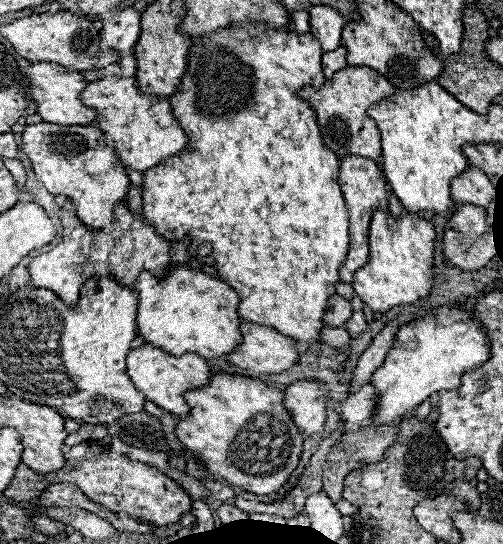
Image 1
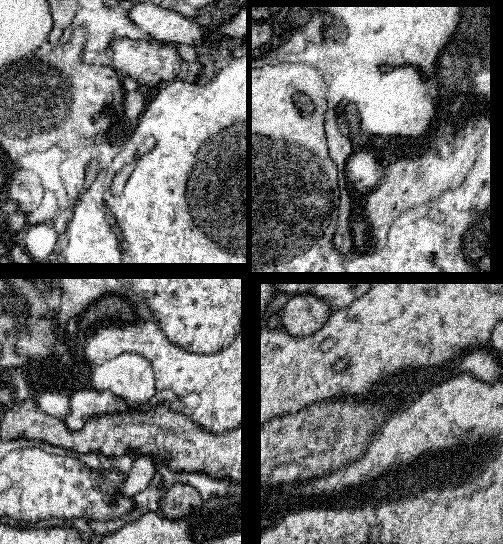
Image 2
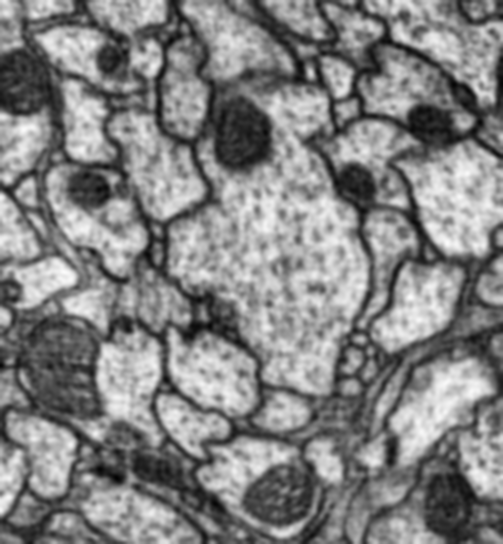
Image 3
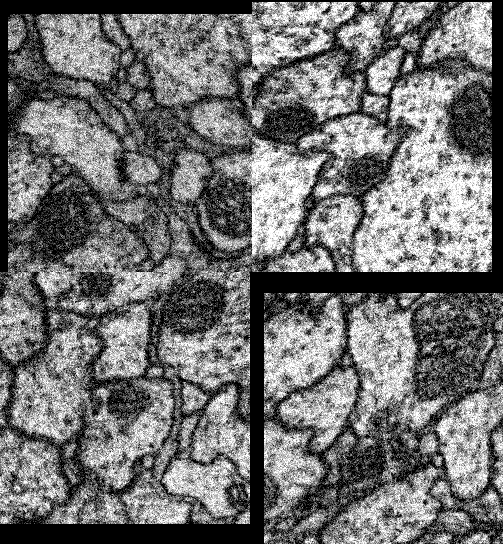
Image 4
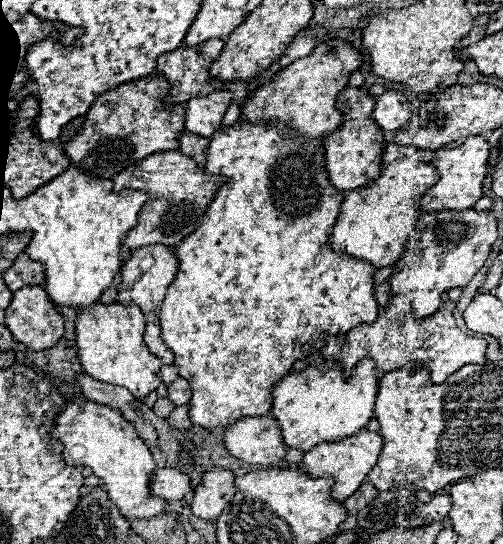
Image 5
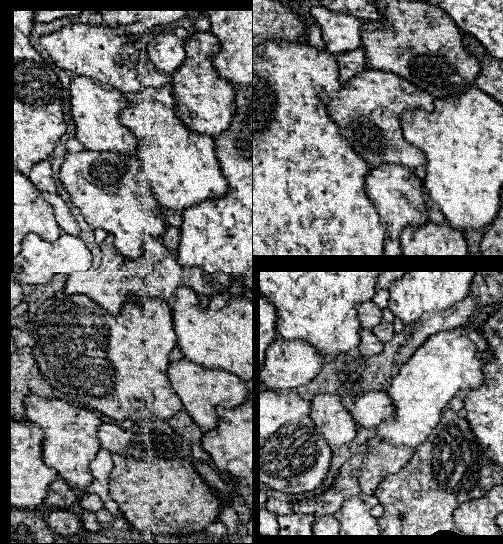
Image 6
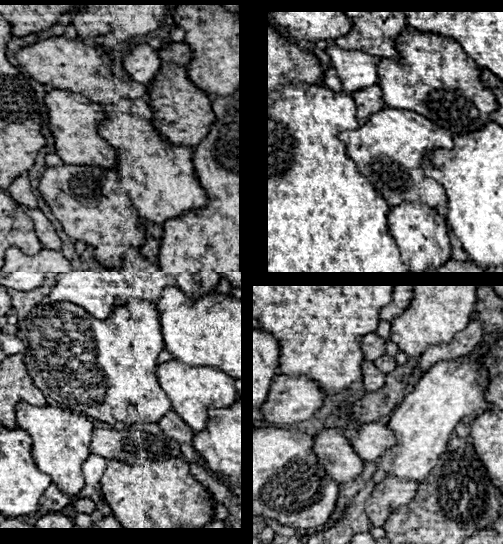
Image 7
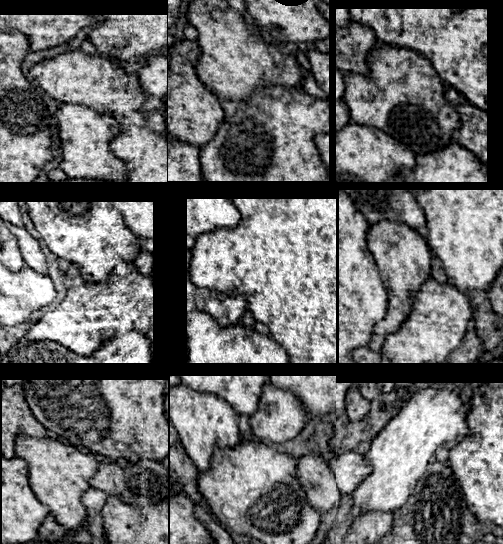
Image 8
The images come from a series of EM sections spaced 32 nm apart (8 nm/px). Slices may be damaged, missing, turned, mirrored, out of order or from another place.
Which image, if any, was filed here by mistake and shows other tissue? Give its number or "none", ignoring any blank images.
2

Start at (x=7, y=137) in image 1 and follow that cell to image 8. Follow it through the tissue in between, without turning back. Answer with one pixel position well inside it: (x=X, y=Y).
(x=7, y=210)

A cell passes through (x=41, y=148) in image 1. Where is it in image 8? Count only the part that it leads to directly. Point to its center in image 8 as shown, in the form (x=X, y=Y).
(x=76, y=221)

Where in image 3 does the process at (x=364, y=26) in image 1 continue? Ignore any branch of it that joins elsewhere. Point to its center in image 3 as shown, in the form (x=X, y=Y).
(x=412, y=91)

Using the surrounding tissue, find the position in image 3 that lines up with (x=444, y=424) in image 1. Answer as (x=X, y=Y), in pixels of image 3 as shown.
(x=463, y=466)

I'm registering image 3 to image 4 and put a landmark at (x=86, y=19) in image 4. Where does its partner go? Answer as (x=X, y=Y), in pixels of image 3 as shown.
(x=409, y=286)

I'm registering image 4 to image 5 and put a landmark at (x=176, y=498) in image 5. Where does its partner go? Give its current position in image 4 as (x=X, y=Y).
(x=154, y=183)

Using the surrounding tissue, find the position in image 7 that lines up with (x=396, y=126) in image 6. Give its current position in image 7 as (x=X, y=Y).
(x=414, y=162)

